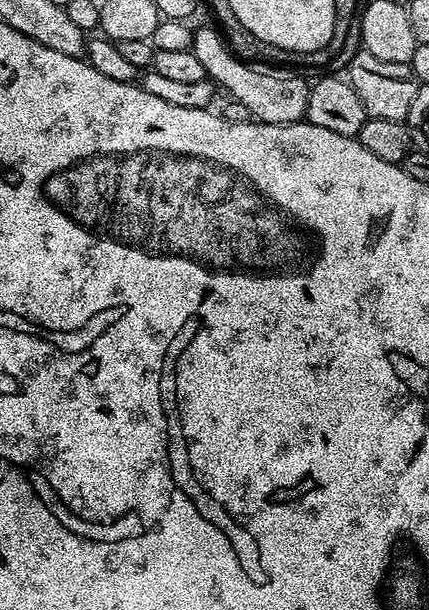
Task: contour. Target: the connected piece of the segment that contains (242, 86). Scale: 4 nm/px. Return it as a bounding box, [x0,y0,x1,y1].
[190,25,311,125]

